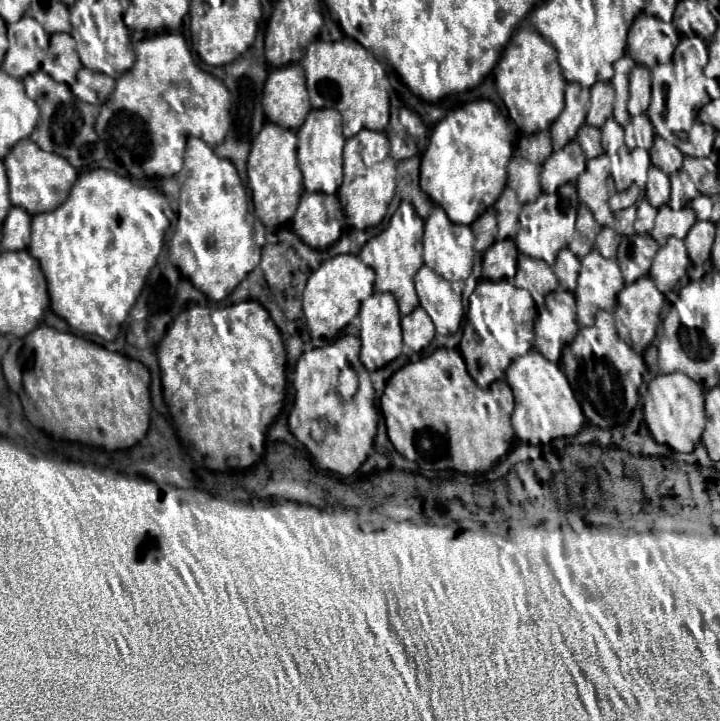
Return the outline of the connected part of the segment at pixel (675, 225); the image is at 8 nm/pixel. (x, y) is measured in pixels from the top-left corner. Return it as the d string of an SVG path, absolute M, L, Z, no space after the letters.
M667 204L659 208L659 214L655 218L655 228L651 232L651 236L655 238L655 242L659 246L663 246L667 242L667 238L675 236L675 238L685 238L687 232L691 230L691 224L695 224L695 212L687 206L679 212L671 210Z

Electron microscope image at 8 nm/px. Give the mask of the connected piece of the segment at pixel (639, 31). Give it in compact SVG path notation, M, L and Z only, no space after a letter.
M639 14L629 30L627 54L641 66L653 68L659 62L669 62L673 56L673 42L663 34L665 23L659 18Z

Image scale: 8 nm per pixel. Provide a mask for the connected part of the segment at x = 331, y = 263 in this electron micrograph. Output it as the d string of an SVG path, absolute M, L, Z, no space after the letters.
M339 254L323 262L307 280L303 292L303 312L313 338L333 338L341 328L345 328L353 316L357 316L359 306L365 298L373 294L375 272L365 266L355 254Z

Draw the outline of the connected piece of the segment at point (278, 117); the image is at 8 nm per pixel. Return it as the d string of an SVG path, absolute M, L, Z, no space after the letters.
M301 64L271 70L263 90L263 108L273 124L289 130L297 130L303 124L311 104Z

